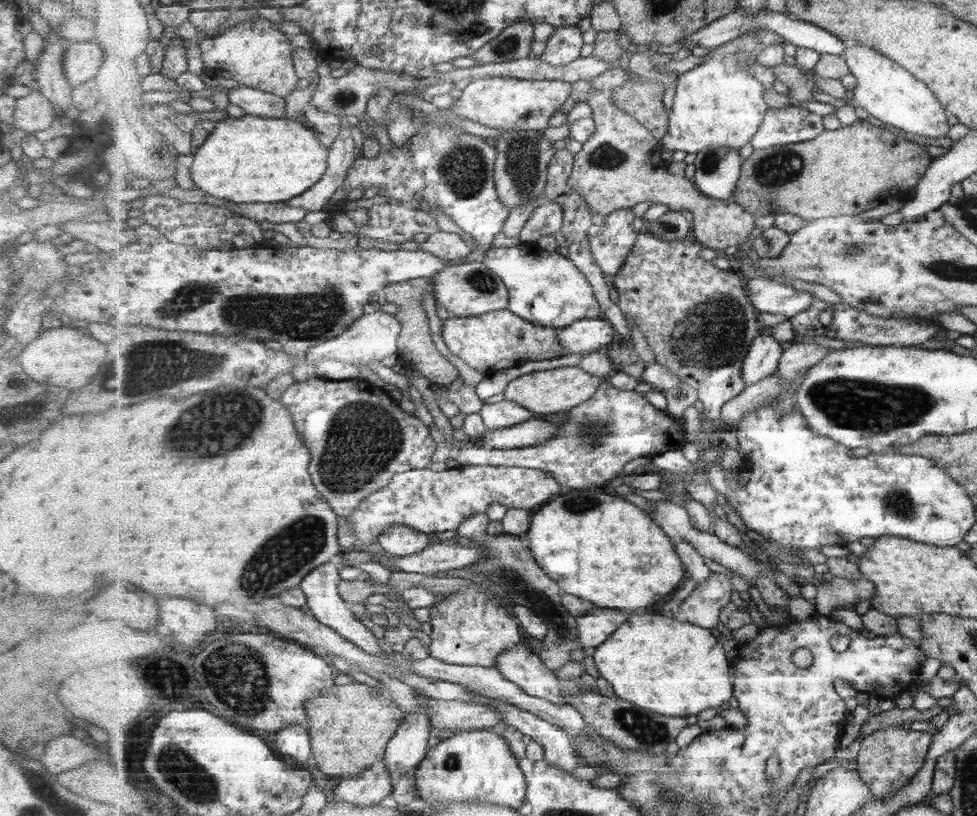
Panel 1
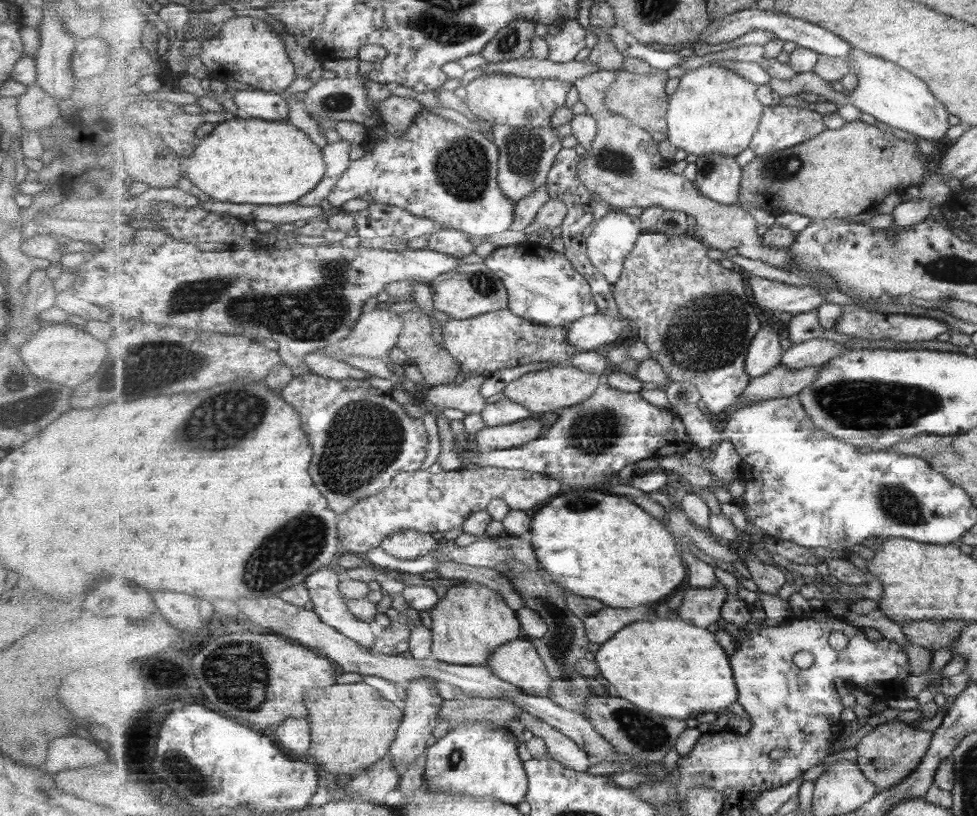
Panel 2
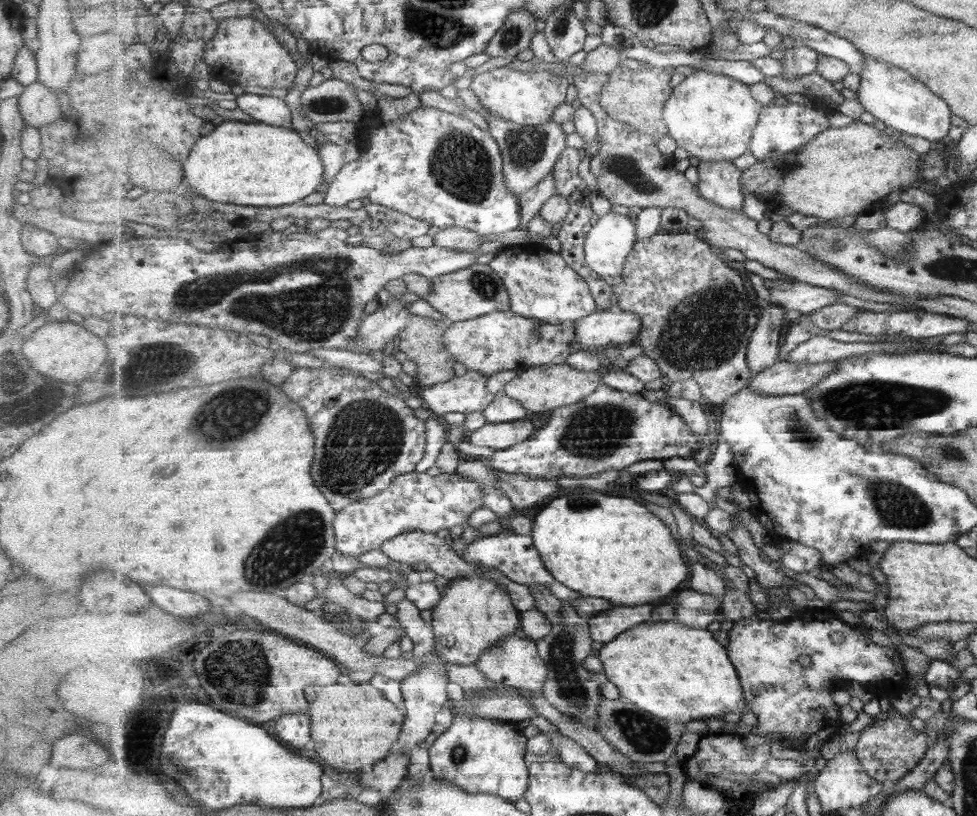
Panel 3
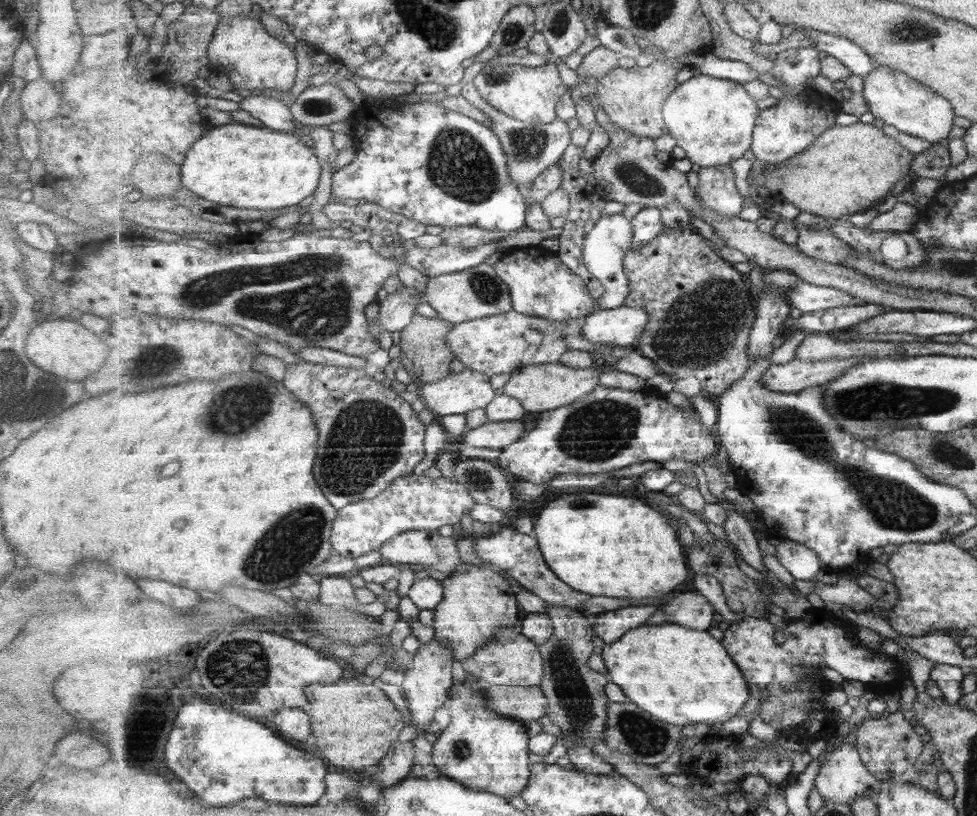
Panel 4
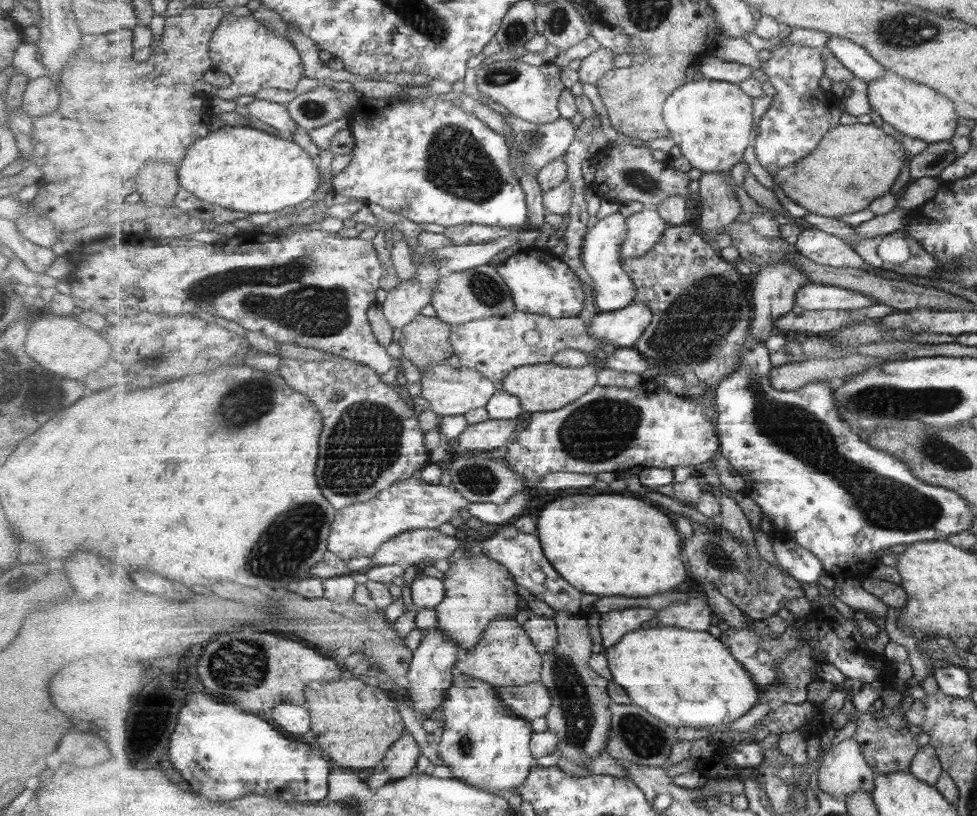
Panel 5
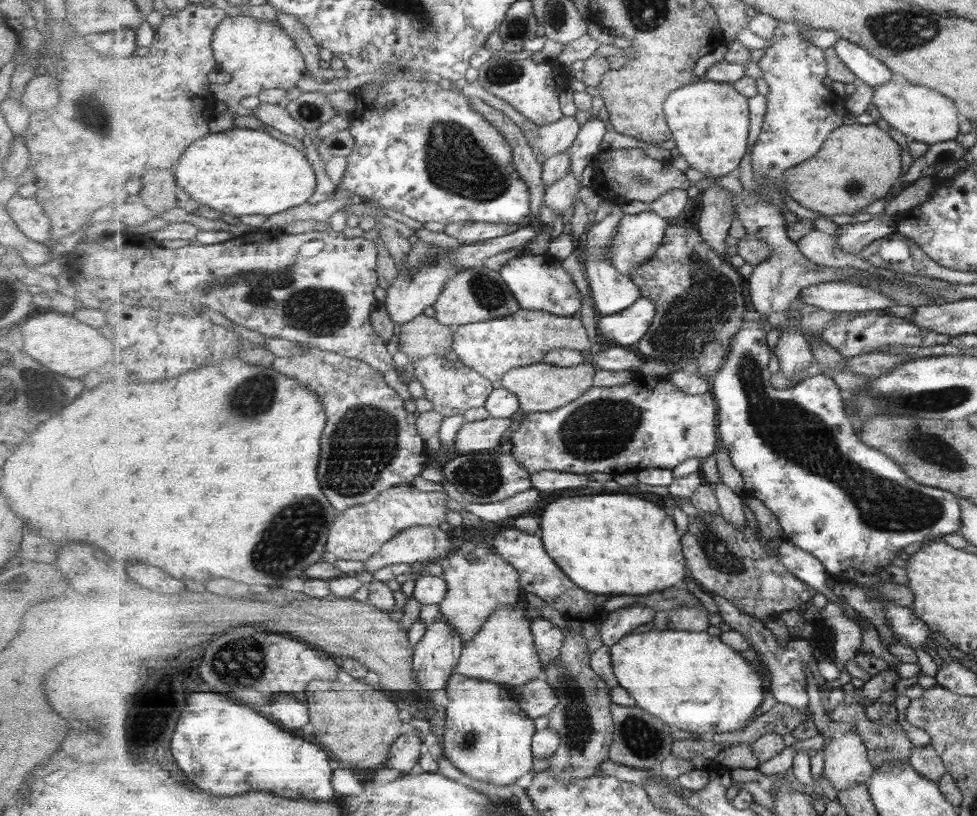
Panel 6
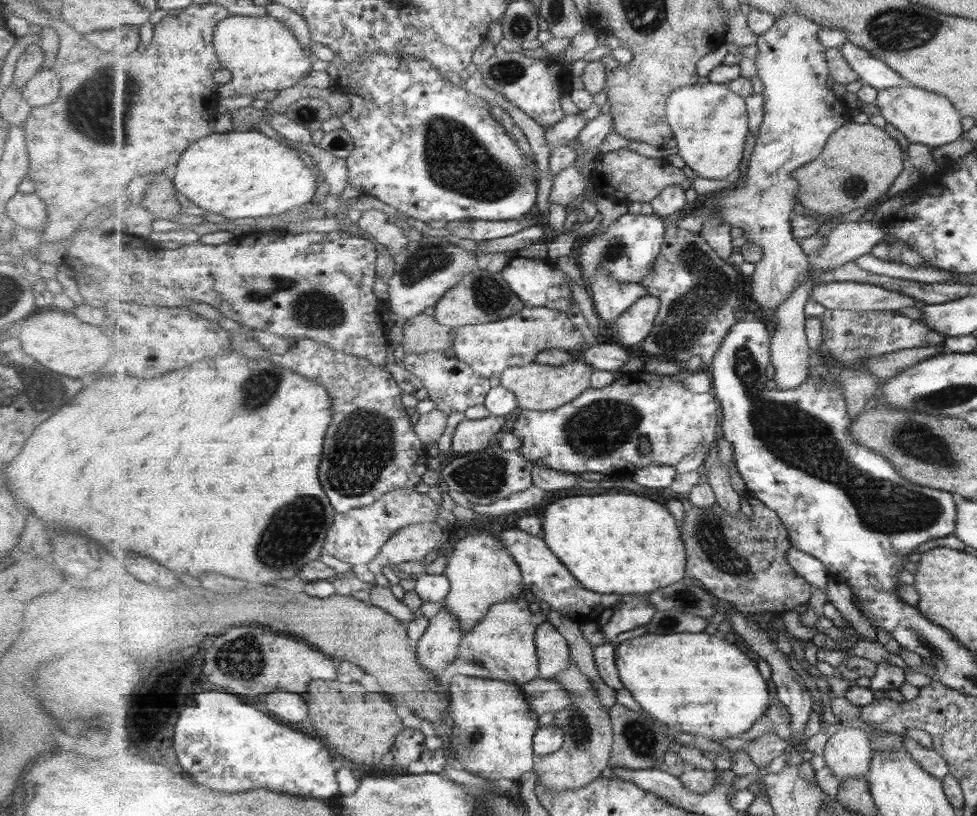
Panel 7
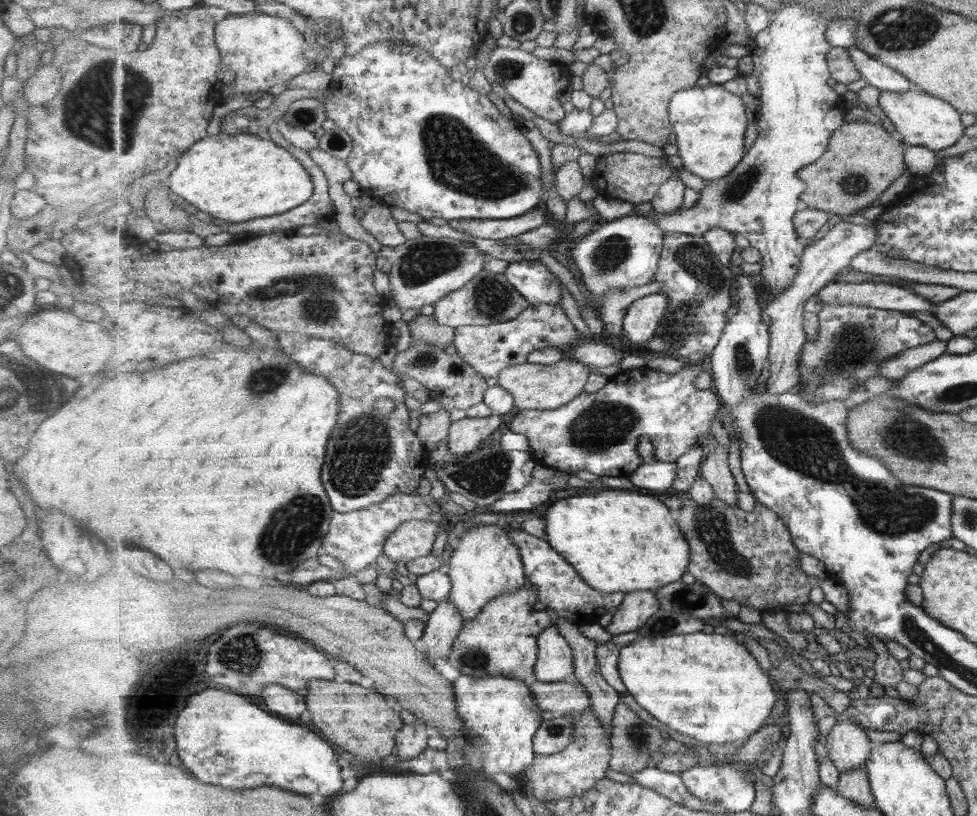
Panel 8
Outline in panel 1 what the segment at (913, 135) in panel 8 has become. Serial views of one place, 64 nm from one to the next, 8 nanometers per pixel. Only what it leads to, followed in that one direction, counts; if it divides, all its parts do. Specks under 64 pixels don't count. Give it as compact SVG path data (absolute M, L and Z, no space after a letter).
M849 40L845 41L845 44L848 48L843 57L851 73L858 80L853 96L847 98L850 105L860 106L869 115L885 124L900 128L904 132L929 138L943 138L944 136L947 139L951 124L947 122L945 107L927 83L874 49L857 45Z

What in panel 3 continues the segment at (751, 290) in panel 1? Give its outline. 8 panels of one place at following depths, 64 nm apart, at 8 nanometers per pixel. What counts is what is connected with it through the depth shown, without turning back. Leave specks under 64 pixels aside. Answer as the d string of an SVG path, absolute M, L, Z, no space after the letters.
M753 273L750 274L750 282L766 304L775 303L787 310L798 310L802 315L810 315L825 306L837 304L843 296L835 289L816 287L797 280L765 279Z

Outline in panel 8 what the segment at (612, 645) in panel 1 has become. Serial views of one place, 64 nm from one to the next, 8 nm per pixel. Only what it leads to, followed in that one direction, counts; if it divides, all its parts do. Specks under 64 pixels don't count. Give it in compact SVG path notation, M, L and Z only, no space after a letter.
M701 631L691 634L691 636L665 635L659 636L659 638L643 636L635 640L633 644L620 648L619 654L618 669L620 670L620 676L627 685L627 690L634 697L634 700L637 700L647 712L651 712L652 716L655 716L657 720L661 720L663 724L667 724L669 728L673 728L673 730L677 730L677 732L681 732L681 734L684 734L685 736L690 736L693 740L701 742L701 744L722 744L723 746L725 746L725 744L743 744L750 736L757 733L761 726L769 720L769 716L771 716L775 710L777 700L781 697L781 692L776 682L769 676L769 672L765 672L765 670L759 666L757 658L747 650L740 636L733 633L706 634Z

